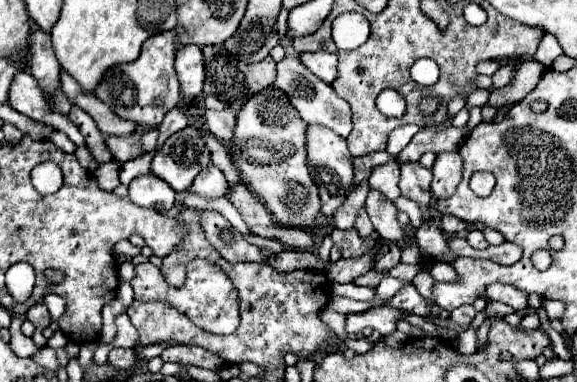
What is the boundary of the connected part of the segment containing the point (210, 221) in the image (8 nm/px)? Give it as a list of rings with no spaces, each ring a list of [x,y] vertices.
[[[196,210],[200,214],[202,230],[208,242],[220,252],[228,262],[264,262],[258,246],[252,246],[244,236],[232,228],[232,224],[214,210]]]

